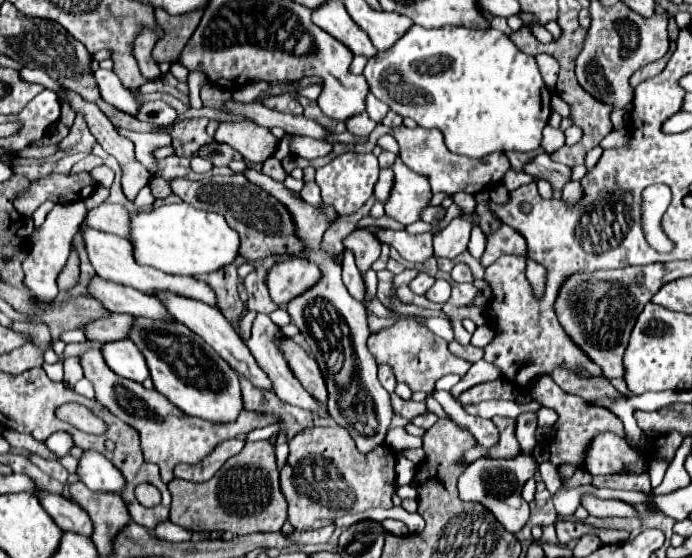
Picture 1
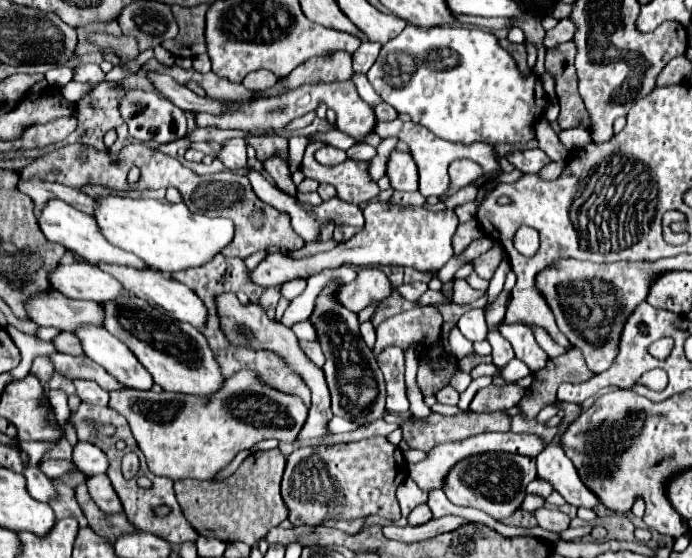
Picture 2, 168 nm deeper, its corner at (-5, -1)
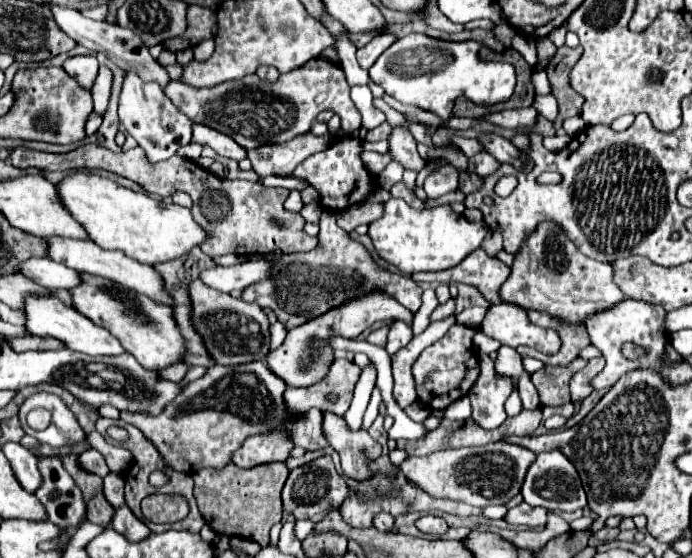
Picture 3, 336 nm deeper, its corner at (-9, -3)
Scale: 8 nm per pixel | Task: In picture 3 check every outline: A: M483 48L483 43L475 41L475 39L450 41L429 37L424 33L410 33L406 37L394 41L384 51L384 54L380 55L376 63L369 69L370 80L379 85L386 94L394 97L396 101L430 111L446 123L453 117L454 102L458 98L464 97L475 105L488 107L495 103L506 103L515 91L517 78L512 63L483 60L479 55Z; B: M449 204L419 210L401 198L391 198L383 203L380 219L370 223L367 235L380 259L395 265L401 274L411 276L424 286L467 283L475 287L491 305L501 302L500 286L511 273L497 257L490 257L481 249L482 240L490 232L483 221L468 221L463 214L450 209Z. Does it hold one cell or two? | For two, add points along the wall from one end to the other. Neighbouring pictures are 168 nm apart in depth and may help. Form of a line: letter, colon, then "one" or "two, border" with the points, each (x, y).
A: one
B: two, border (480, 248), (472, 250), (456, 265), (448, 269), (419, 271), (410, 275)

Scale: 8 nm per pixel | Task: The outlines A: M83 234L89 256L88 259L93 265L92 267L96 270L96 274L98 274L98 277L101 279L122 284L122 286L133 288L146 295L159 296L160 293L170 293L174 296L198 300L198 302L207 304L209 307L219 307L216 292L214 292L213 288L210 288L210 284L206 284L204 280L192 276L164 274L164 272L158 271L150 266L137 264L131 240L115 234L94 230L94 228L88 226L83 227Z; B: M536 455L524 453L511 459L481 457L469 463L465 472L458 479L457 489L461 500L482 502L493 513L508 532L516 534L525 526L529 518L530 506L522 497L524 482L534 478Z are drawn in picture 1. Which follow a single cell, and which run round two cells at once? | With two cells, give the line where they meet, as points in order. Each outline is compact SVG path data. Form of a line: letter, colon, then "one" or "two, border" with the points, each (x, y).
A: one
B: one

